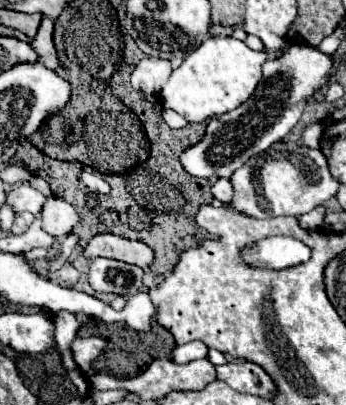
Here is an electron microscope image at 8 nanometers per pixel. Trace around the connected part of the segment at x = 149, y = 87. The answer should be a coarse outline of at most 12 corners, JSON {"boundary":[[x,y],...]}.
{"boundary":[[143,58],[131,86],[157,94],[171,76],[169,60]]}

